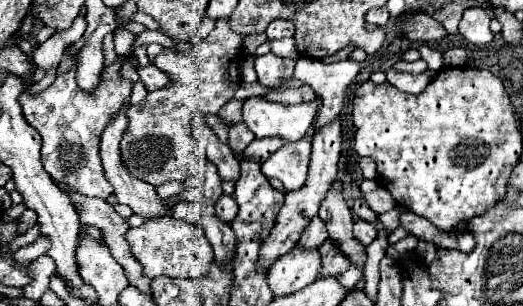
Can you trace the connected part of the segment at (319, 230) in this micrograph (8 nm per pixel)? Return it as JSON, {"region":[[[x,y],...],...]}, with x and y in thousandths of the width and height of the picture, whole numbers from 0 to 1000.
{"region":[[[602,706],[602,712],[598,712],[598,725],[583,745],[583,758],[579,758],[579,771],[576,771],[572,797],[576,797],[576,804],[583,804],[587,817],[598,817],[598,810],[614,804],[621,784],[625,784],[621,732],[618,732],[618,719],[614,719],[610,706]]]}

